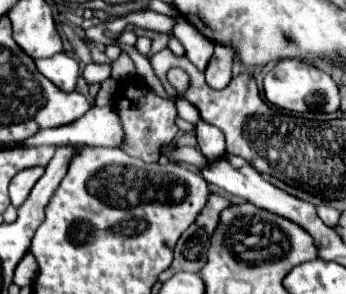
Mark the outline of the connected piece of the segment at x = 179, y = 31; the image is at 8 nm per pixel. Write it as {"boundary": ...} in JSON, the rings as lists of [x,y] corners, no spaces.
{"boundary":[[[181,16],[174,19],[176,23],[172,30],[173,35],[185,46],[187,58],[199,68],[199,72],[205,72],[215,50],[213,42],[203,38],[203,34],[199,34],[199,30],[195,30],[195,26],[191,26]]]}

